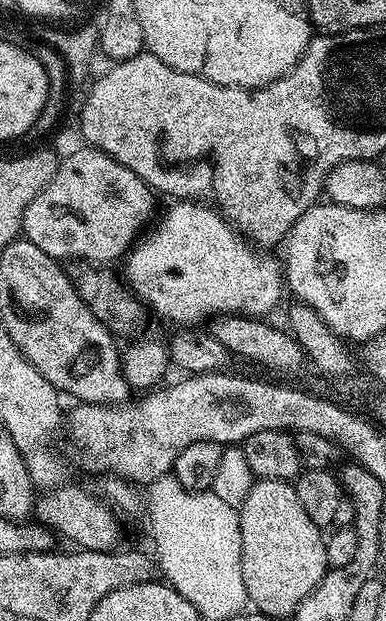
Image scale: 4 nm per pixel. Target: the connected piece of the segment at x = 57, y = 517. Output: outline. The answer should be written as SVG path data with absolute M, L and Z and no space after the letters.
M66 482L42 491L35 500L35 516L58 537L66 536L70 545L86 552L111 552L121 540L121 524L118 513L100 495L88 492L77 484Z

